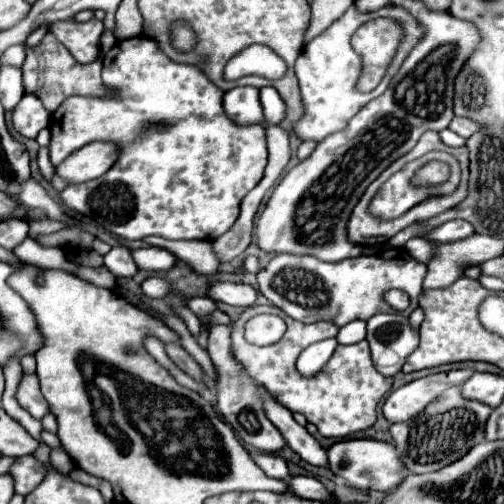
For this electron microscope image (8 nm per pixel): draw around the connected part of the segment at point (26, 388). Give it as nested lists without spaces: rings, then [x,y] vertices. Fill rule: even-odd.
[[[23,374],[23,380],[21,380],[19,390],[17,390],[17,400],[19,400],[19,404],[21,404],[31,416],[35,416],[37,420],[41,420],[43,416],[51,414],[51,408],[49,408],[47,400],[45,400],[43,394],[41,394],[37,376]]]

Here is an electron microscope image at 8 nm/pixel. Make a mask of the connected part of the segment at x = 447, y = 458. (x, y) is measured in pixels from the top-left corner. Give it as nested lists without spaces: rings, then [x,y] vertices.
[[[451,386],[449,390],[445,390],[445,394],[433,400],[417,418],[391,424],[389,432],[401,456],[403,468],[411,474],[425,474],[425,472],[435,472],[435,470],[441,470],[443,466],[449,466],[451,462],[465,456],[469,448],[483,442],[485,422],[489,414],[491,414],[491,408],[487,404],[469,400],[463,396],[461,386]]]

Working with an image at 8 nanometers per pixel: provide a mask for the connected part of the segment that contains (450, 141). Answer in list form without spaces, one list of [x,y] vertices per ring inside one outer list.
[[[441,130],[441,140],[443,140],[443,144],[447,144],[447,146],[465,146],[465,138],[461,138],[461,136],[457,136],[455,132],[451,132],[451,130]]]

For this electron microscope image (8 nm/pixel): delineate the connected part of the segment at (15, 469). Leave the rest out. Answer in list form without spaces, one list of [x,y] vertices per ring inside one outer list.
[[[21,456],[17,458],[11,468],[9,474],[13,476],[13,484],[15,484],[15,492],[27,496],[29,492],[33,492],[41,480],[45,478],[45,466],[39,464],[33,456]]]

